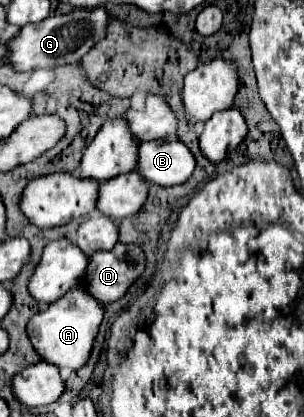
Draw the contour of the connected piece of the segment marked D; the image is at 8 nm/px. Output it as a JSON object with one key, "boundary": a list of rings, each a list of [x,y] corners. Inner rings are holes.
{"boundary":[[[118,243],[110,251],[92,255],[86,271],[86,289],[102,303],[124,297],[130,285],[144,273],[146,255],[140,245]]]}

